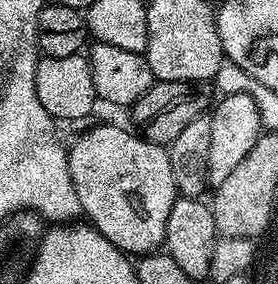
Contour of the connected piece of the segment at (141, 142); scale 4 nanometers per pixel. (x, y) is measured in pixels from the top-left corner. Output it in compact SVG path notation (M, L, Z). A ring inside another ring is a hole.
M100 124L82 133L72 148L70 144L67 154L70 178L74 178L74 190L78 190L80 210L87 223L124 252L157 251L164 243L170 206L178 198L167 147L152 144L143 135L135 136L116 124Z

